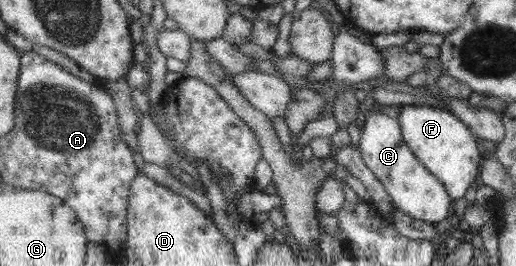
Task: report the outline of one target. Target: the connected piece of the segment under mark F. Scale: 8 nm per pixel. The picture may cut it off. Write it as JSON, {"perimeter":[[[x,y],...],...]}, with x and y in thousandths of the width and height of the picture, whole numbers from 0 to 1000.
{"perimeter":[[[826,391],[781,398],[771,447],[787,541],[808,598],[860,688],[878,756],[891,752],[897,763],[899,733],[907,726],[915,688],[932,692],[930,643],[938,583],[926,560],[928,534],[921,500],[870,417]]]}

